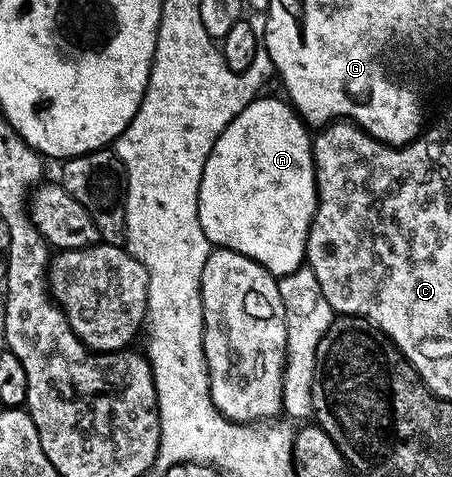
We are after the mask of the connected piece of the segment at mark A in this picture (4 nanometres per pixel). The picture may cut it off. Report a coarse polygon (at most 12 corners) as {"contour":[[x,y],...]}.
{"contour":[[253,99],[203,165],[199,225],[274,277],[306,262],[311,131]]}

